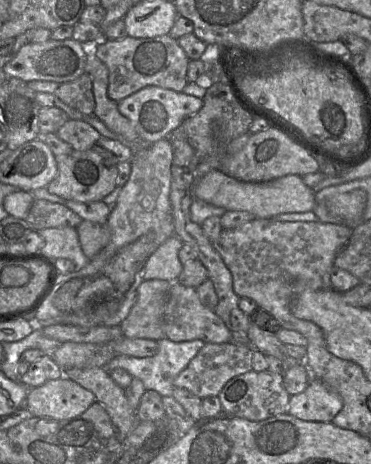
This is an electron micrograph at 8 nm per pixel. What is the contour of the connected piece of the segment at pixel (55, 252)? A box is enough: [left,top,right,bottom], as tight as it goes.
[37,228,90,271]

